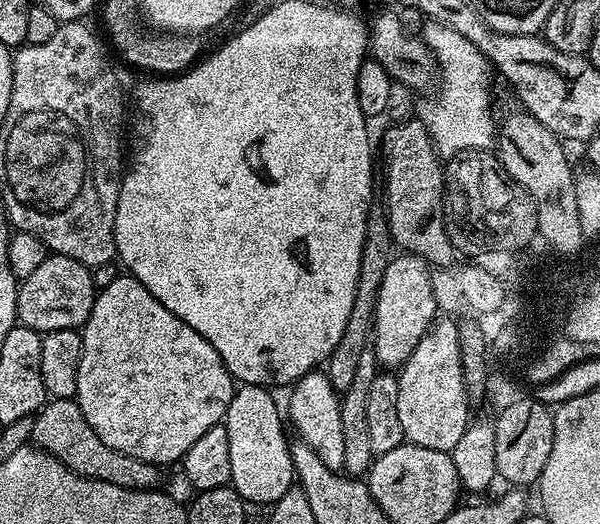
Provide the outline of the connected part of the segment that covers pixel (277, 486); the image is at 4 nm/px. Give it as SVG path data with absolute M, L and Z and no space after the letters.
M239 385L228 404L224 419L228 432L228 456L232 459L229 485L233 486L247 504L276 503L296 482L294 461L290 455L291 439L286 438L284 414L283 411L282 414L278 411L278 406L270 394L273 393L264 386Z

